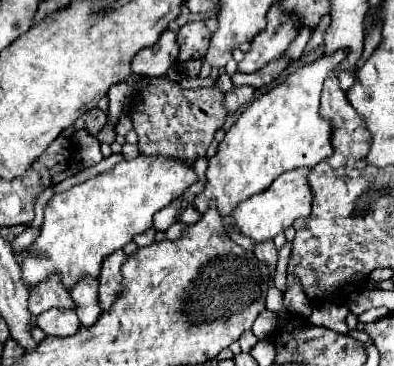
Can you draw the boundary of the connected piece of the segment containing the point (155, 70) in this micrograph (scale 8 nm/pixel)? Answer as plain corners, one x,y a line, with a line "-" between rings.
168,29
154,47
146,47
132,59
132,71
142,77
162,77
176,63
176,57
176,33

